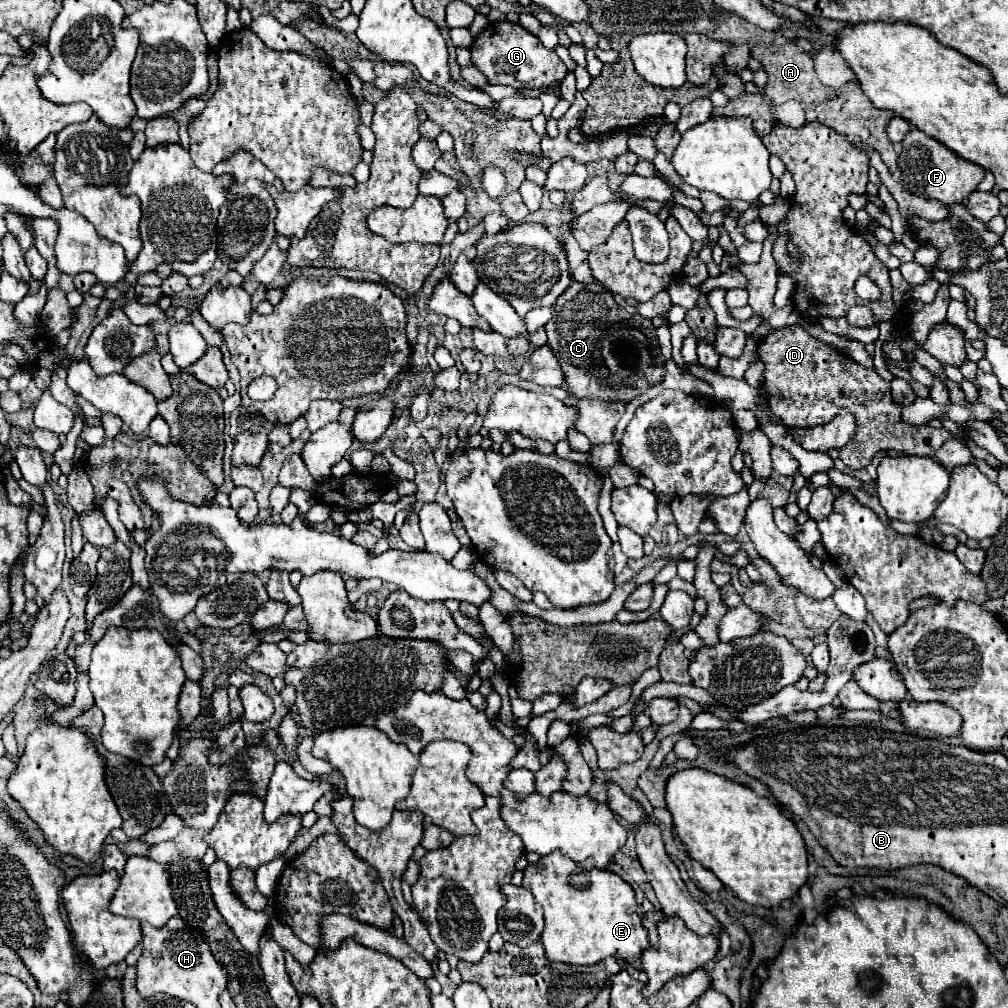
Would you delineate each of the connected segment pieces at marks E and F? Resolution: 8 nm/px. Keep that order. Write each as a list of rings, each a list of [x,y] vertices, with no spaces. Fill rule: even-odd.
[[[552,852],[548,856],[542,856],[538,864],[530,864],[524,870],[524,888],[528,888],[536,902],[544,908],[544,932],[542,932],[542,944],[546,950],[546,958],[552,962],[566,962],[566,964],[578,964],[588,966],[596,964],[608,956],[622,958],[628,964],[632,964],[636,970],[642,968],[640,954],[650,946],[648,942],[648,930],[642,926],[642,918],[638,914],[636,894],[628,882],[624,882],[620,876],[608,870],[598,870],[594,866],[594,860],[588,858],[584,862],[572,862],[568,856],[560,852]]]
[[[916,128],[910,130],[906,138],[902,140],[902,152],[898,156],[898,166],[902,170],[902,180],[908,190],[922,194],[924,198],[940,200],[946,206],[954,202],[964,202],[970,196],[970,192],[974,192],[976,186],[982,182],[984,172],[986,172],[982,166],[964,162],[956,152],[950,152],[936,138],[930,138],[928,134]]]

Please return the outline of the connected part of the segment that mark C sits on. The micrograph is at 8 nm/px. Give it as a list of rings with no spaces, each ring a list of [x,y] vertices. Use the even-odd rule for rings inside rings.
[[[574,282],[564,290],[544,328],[548,346],[564,370],[566,390],[576,398],[630,402],[664,380],[666,358],[660,354],[651,320],[639,314],[630,319],[630,314],[614,300],[614,294],[594,282]],[[630,326],[643,331],[652,342],[640,330]]]

